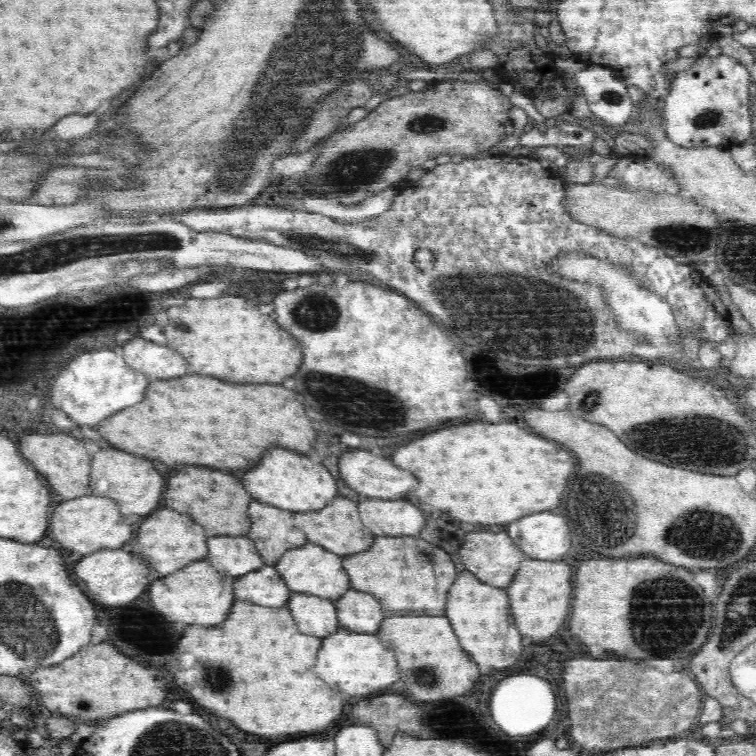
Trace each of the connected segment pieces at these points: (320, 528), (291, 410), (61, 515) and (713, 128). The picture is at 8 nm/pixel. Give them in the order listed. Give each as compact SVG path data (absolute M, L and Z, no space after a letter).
M340 495L324 508L313 509L310 512L296 512L293 521L293 525L307 536L308 541L343 557L368 549L375 538L373 532L364 526L357 503Z
M186 373L184 376L168 378L167 380L150 380L152 384L146 390L146 400L132 406L132 408L122 408L122 412L118 414L110 414L104 420L98 422L96 426L100 426L100 434L114 444L120 450L132 452L136 456L144 456L144 458L154 458L154 460L162 460L166 466L176 466L178 462L184 464L204 464L204 466L212 466L212 468L220 468L220 470L232 470L232 468L252 468L252 464L256 464L256 460L260 460L260 452L264 452L264 448L268 448L268 444L284 444L284 448L294 448L296 452L306 453L308 456L313 456L315 453L314 443L317 442L316 432L312 428L310 418L306 416L304 404L298 402L300 395L294 394L294 391L282 388L280 384L240 384L236 381L218 380L212 376L200 376L198 373Z
M92 493L64 500L58 505L53 505L53 508L49 538L54 538L62 547L68 548L80 557L104 548L122 548L132 538L132 524L140 522L136 520L139 515L122 514L115 500Z
M700 56L688 70L676 75L672 88L660 102L665 134L674 144L684 148L721 147L729 151L735 145L749 142L752 135L750 77L744 64L729 56Z

